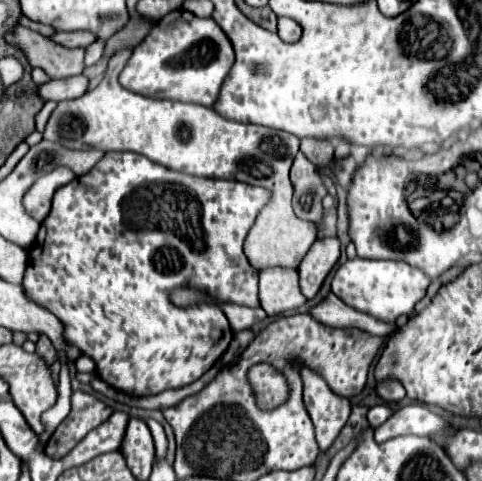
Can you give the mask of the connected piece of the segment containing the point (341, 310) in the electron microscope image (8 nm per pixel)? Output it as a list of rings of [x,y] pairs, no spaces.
[[[330,293],[322,303],[312,307],[310,313],[314,313],[324,325],[358,327],[358,329],[368,331],[370,335],[376,335],[376,337],[388,337],[396,329],[394,323],[384,323],[368,313],[362,313],[362,311],[346,305],[334,293]]]

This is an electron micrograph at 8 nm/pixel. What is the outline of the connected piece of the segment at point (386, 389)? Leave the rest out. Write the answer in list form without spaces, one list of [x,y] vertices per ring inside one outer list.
[[[396,381],[380,383],[376,389],[378,389],[378,395],[380,395],[384,401],[400,401],[400,399],[404,399],[404,389],[402,389],[402,385],[398,385]]]

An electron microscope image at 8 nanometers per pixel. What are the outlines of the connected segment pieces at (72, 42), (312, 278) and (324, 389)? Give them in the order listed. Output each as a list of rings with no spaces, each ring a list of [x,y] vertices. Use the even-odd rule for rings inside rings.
[[[56,31],[52,39],[66,47],[88,47],[96,41],[96,35],[90,31]]]
[[[324,237],[316,239],[308,253],[304,255],[298,273],[300,273],[300,289],[302,293],[312,299],[330,269],[336,265],[340,257],[340,241],[336,237]]]
[[[302,369],[300,375],[304,381],[304,405],[314,423],[318,447],[326,451],[348,421],[350,401],[334,395],[322,377],[310,373],[310,369]]]

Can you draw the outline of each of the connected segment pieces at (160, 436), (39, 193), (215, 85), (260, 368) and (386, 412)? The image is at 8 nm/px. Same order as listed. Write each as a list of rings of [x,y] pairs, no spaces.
[[[146,419],[146,425],[150,427],[152,437],[154,437],[154,443],[156,443],[156,459],[164,459],[164,455],[166,455],[166,447],[168,447],[168,441],[166,441],[166,435],[164,435],[162,425],[160,425],[156,419]]]
[[[58,167],[46,175],[42,175],[26,193],[26,211],[30,213],[32,219],[36,219],[38,223],[42,223],[48,213],[50,213],[50,201],[52,201],[52,191],[56,191],[60,185],[76,179],[74,175],[68,175],[68,179],[64,179],[64,169],[66,167]]]
[[[184,9],[162,17],[134,49],[120,73],[122,87],[158,99],[174,99],[212,107],[220,95],[222,81],[234,63],[234,49],[214,19],[196,17]]]
[[[254,365],[248,373],[248,379],[256,391],[258,405],[262,407],[276,407],[288,397],[286,379],[270,365]]]
[[[376,405],[370,408],[367,414],[368,423],[370,423],[370,427],[378,427],[378,425],[382,425],[390,415],[392,415],[394,411],[392,411],[392,407],[388,407],[388,405]]]

